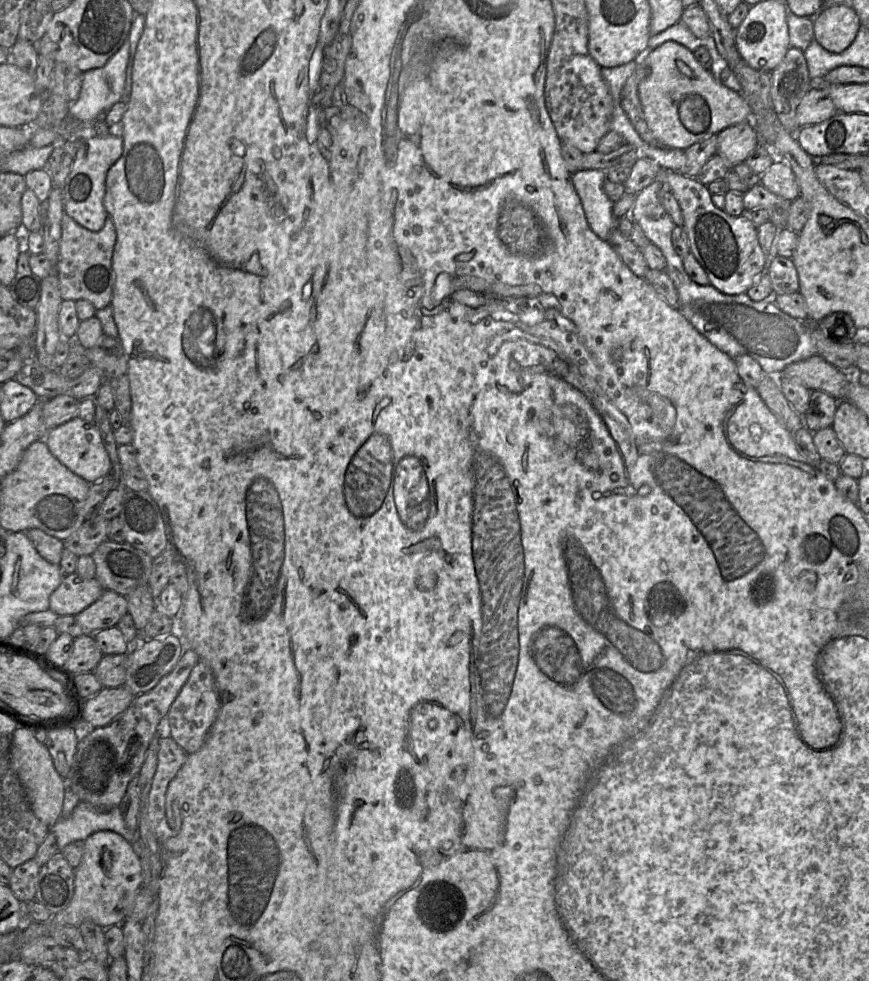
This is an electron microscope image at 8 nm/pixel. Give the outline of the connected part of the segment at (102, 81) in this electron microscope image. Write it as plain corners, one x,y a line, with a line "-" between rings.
127,38
104,66
83,72
80,95
75,102
69,100
71,118
80,122
104,121
112,106
120,102
125,88
129,48

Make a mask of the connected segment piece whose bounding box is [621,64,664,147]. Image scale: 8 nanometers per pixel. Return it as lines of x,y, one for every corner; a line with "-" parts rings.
636,65
621,91
621,106
640,137
655,147
664,147
653,135
647,125
638,95
640,81
644,78
644,66

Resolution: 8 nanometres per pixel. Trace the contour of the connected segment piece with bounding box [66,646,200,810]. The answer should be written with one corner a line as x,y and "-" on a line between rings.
186,646
174,668
154,688
135,696
127,709
116,716
108,725
98,728
86,727
82,731
78,731
76,728
79,742
73,766
66,778
66,786
72,789
81,802
89,803
99,810
110,810
119,807
129,782
138,776
140,772
152,738
159,733
161,720
167,716
171,705
199,659
198,654

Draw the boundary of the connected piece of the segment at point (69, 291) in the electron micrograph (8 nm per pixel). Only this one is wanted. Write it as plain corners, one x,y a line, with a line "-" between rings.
63,213
57,263
59,291
63,300
88,300
96,310
111,305
114,286
112,256
116,239
116,229
109,215
101,230
91,231

